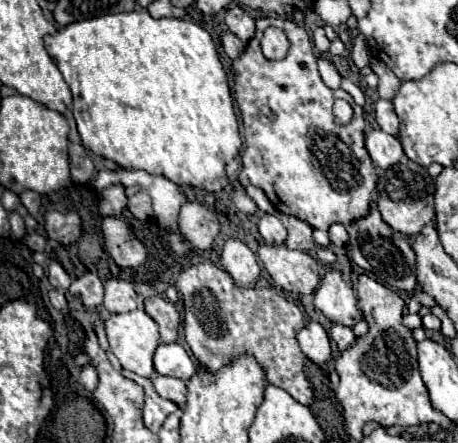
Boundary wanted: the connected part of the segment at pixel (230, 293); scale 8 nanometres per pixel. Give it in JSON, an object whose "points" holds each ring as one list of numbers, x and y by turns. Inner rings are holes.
{"points":[[203,261,197,265,191,265,189,269,181,271,177,279,177,291,183,295,185,305,185,339,195,355,195,359,211,373,217,373,223,367,229,367,239,355,251,355,265,371,267,385,275,385,285,389,295,401,301,405,311,405,313,391,311,385,303,373,303,361,305,355,299,349,297,333,305,325,303,313,295,303,289,303,285,297,281,297,275,289,265,287,253,287,253,289,239,289,231,277,211,261]]}

